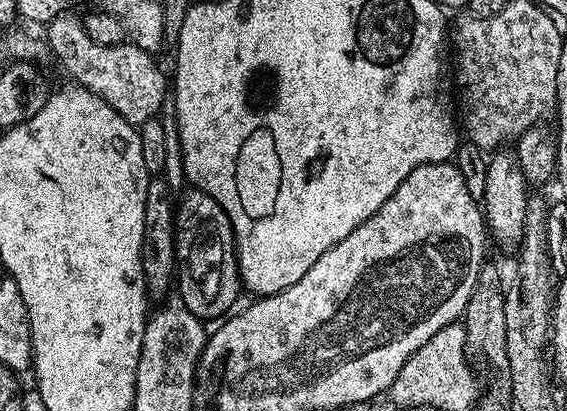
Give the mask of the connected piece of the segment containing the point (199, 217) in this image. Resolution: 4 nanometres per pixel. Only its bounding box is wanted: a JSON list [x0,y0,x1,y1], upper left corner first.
[174,189,243,321]

